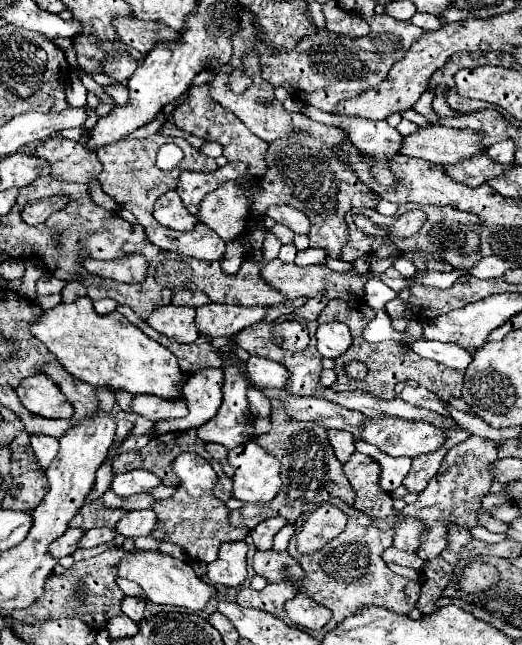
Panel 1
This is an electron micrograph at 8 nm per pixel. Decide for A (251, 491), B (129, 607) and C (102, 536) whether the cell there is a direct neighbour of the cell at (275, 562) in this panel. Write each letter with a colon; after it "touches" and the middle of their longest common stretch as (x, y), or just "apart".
A: apart
B: apart
C: apart

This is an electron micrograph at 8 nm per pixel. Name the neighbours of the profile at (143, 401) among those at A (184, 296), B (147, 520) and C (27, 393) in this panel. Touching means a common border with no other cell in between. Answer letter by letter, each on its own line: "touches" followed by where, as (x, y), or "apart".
A: apart
B: apart
C: apart

